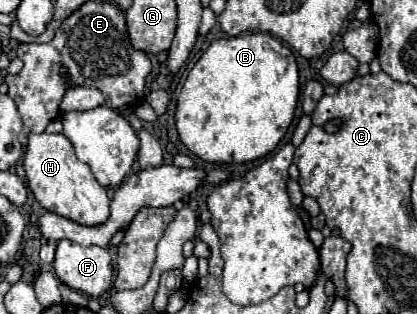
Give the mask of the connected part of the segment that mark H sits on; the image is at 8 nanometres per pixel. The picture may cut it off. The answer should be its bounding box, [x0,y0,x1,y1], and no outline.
[23,133,109,225]

